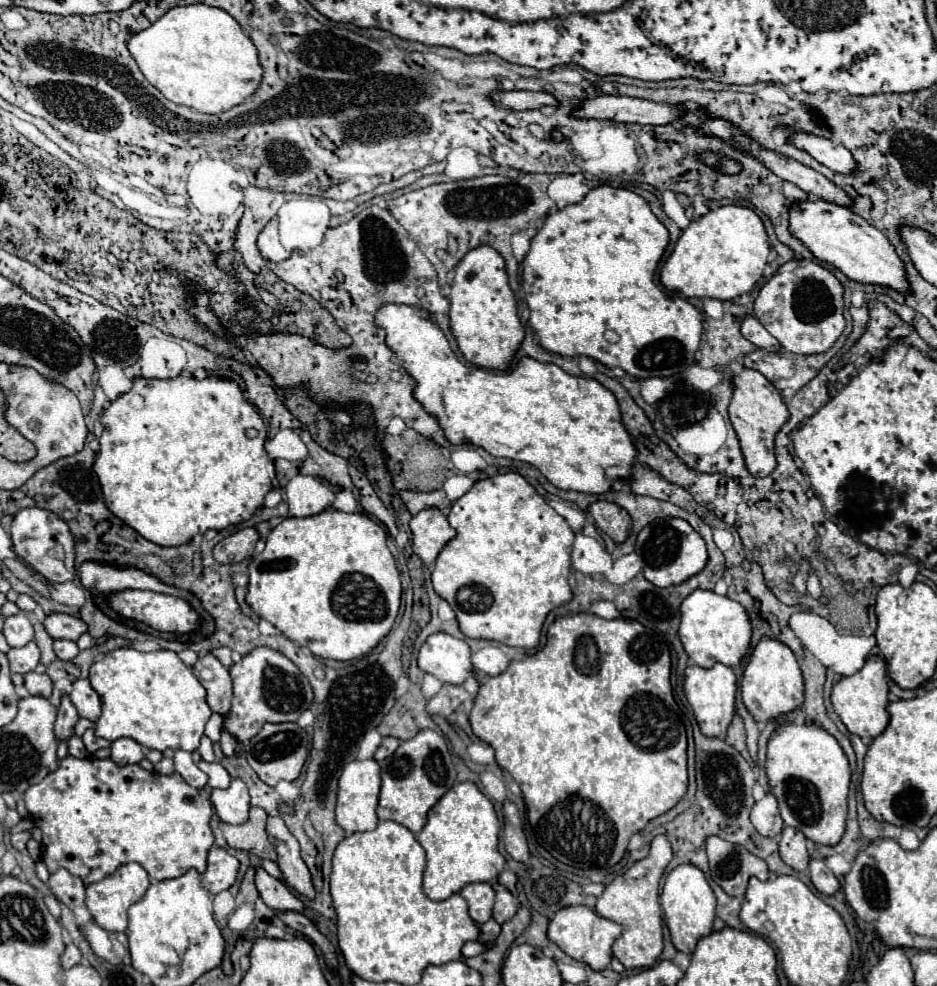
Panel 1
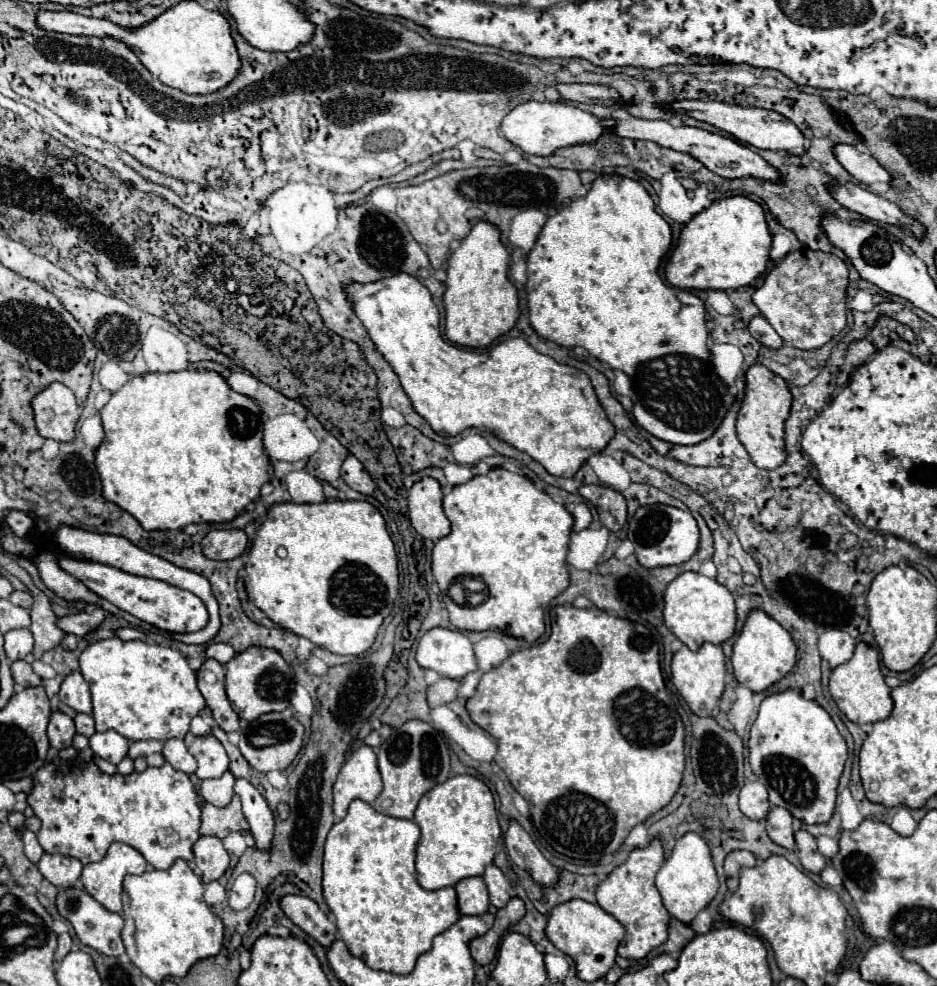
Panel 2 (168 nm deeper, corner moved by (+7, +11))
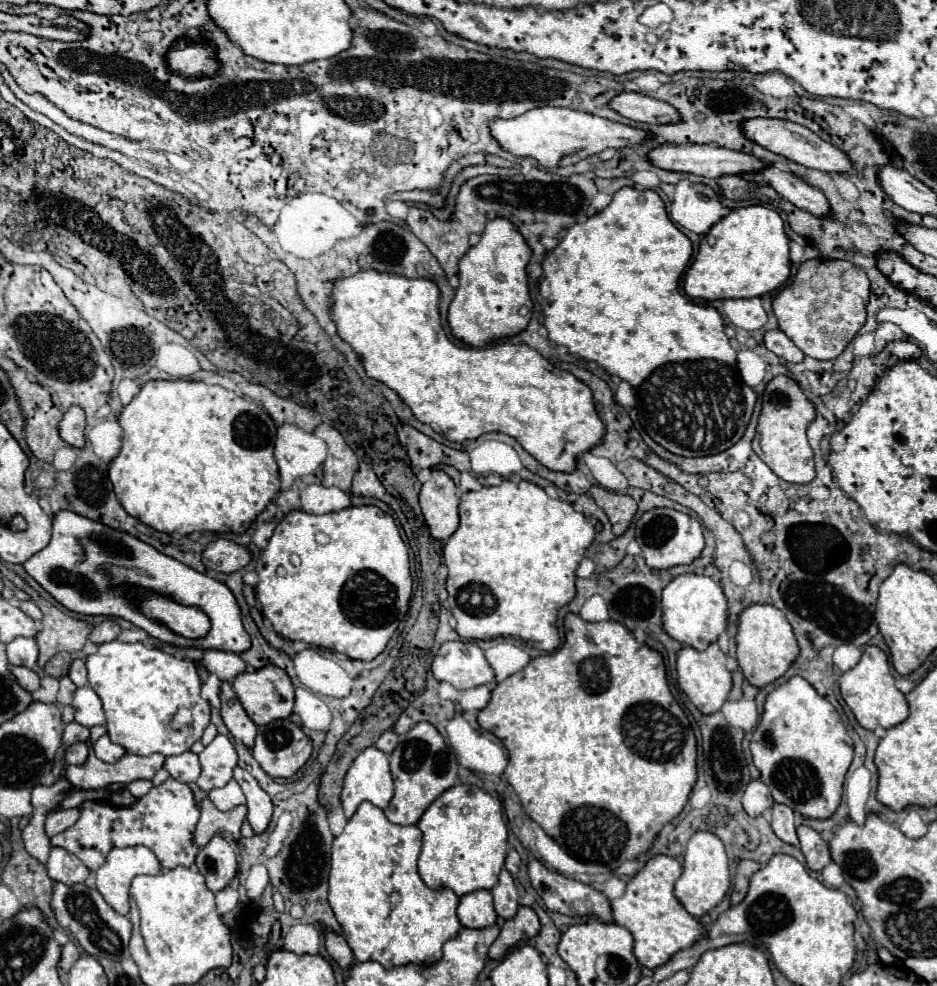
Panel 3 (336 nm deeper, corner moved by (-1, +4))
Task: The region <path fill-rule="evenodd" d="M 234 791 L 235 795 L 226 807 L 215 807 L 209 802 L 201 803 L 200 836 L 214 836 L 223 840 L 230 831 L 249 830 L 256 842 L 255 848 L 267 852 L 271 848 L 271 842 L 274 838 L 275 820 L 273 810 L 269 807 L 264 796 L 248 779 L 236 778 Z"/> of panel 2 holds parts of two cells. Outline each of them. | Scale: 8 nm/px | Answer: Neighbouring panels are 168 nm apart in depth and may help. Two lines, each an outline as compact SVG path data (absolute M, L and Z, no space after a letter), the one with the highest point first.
M236 778L234 791L241 799L242 813L248 822L249 833L256 842L255 848L267 852L271 848L274 838L273 810L248 779Z
M234 795L226 807L215 807L209 802L201 803L200 836L214 836L223 840L230 831L249 830L241 809L241 799Z

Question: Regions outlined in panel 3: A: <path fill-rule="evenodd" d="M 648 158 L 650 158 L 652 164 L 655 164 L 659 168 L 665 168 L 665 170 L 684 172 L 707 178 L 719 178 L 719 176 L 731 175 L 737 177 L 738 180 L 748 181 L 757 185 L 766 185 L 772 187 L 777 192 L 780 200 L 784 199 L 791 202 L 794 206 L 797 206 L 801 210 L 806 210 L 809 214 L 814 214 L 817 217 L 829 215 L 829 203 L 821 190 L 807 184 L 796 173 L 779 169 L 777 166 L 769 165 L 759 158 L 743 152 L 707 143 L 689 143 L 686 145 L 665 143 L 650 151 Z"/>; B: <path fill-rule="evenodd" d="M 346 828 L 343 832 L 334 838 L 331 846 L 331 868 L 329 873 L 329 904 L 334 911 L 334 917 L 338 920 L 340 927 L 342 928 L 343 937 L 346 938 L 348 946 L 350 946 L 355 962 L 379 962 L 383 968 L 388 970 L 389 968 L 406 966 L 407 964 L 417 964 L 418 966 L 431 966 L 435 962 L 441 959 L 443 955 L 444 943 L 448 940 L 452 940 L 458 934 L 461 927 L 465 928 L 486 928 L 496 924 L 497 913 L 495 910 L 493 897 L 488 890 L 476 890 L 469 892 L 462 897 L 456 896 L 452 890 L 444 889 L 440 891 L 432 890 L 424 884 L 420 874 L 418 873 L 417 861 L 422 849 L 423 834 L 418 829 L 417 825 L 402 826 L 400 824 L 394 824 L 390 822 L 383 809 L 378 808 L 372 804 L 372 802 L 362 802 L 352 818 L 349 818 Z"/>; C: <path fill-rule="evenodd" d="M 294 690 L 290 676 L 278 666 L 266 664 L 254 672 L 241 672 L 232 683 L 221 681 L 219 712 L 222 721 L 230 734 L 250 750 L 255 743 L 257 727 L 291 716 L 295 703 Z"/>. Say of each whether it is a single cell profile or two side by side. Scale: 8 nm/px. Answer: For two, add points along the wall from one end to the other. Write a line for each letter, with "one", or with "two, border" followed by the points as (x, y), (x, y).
A: two, border (768, 164), (761, 169), (744, 171), (737, 177)
B: two, border (459, 897), (456, 914), (462, 926)
C: two, border (231, 683), (237, 700), (247, 716), (257, 726)

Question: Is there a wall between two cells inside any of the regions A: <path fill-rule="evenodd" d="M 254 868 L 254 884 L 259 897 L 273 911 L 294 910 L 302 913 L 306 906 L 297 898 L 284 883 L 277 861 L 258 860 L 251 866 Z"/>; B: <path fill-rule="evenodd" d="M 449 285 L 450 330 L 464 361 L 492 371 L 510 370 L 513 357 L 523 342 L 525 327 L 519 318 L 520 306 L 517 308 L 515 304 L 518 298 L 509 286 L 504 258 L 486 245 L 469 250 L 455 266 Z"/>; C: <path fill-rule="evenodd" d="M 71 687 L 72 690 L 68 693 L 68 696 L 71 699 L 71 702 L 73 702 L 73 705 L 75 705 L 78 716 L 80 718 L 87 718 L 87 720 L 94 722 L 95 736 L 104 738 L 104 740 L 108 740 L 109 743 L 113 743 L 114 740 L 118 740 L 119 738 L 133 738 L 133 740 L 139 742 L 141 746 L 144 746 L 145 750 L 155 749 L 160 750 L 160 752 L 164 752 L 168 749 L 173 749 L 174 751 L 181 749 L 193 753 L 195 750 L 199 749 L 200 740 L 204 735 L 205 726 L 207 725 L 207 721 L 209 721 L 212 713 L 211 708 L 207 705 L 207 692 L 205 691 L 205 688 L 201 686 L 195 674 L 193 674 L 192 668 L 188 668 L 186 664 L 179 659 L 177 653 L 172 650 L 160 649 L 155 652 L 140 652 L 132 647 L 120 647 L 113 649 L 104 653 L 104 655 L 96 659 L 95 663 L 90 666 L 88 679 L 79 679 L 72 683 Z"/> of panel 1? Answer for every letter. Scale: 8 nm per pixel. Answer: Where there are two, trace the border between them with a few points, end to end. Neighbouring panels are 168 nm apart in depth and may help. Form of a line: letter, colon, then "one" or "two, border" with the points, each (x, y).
A: two, border (258, 861), (269, 874), (283, 882)
B: one
C: two, border (88, 679), (92, 689), (99, 696), (101, 705), (100, 713), (94, 723)

